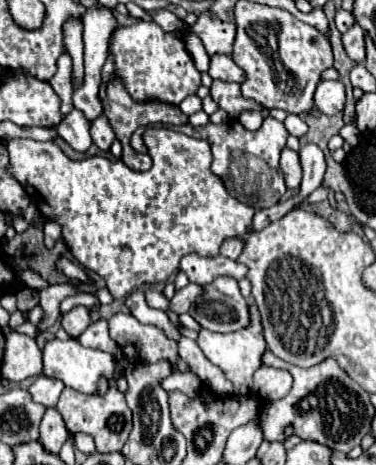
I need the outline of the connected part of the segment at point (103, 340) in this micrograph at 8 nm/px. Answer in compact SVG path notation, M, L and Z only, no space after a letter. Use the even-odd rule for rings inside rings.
M101 319L97 323L93 323L91 327L87 327L79 337L77 341L85 347L95 347L95 349L105 349L107 353L117 353L117 343L107 335L107 321Z

